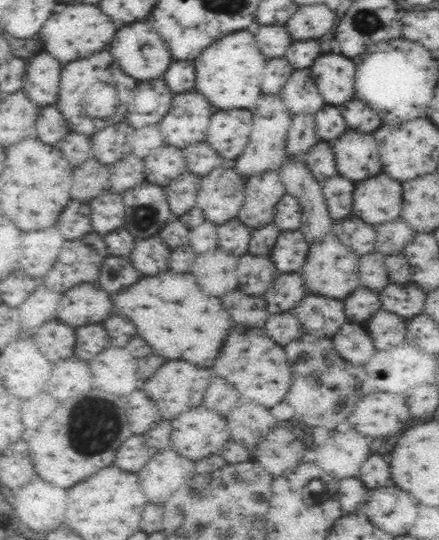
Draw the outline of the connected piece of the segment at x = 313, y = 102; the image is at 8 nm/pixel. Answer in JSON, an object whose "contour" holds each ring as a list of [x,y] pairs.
{"contour":[[[310,68],[294,71],[281,89],[281,100],[295,115],[315,114],[327,105],[317,92],[315,77]]]}

